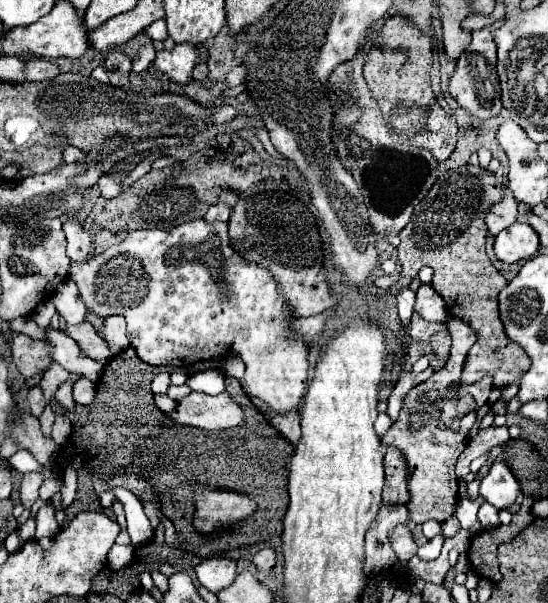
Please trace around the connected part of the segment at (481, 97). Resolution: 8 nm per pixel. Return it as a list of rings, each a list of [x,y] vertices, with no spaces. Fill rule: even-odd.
[[[494,26],[472,32],[472,40],[470,40],[466,52],[462,52],[462,56],[458,58],[456,70],[448,84],[450,96],[458,102],[458,106],[478,120],[488,120],[502,112],[500,82],[498,82],[498,74],[496,74],[496,44],[492,40],[492,30],[494,30]]]

